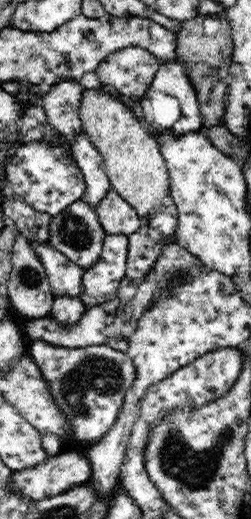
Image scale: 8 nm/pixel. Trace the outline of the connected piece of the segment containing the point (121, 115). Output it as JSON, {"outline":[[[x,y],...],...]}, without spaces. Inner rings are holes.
{"outline":[[[83,88],[79,112],[84,134],[93,142],[103,157],[105,172],[111,181],[111,188],[117,191],[128,204],[134,206],[141,220],[159,212],[165,206],[165,197],[169,195],[170,171],[163,153],[159,151],[158,140],[151,135],[151,130],[145,122],[139,119],[135,111],[127,107],[121,99],[111,95],[111,92],[103,91],[103,88]]]}

